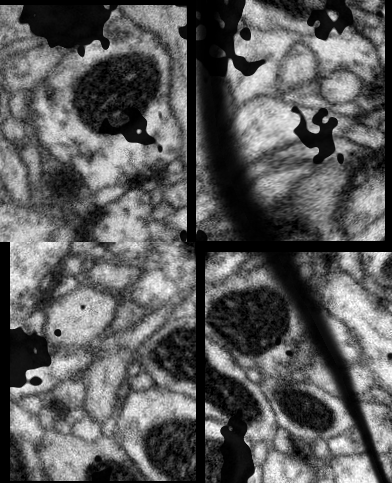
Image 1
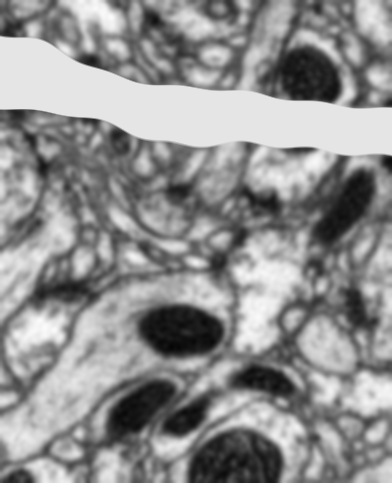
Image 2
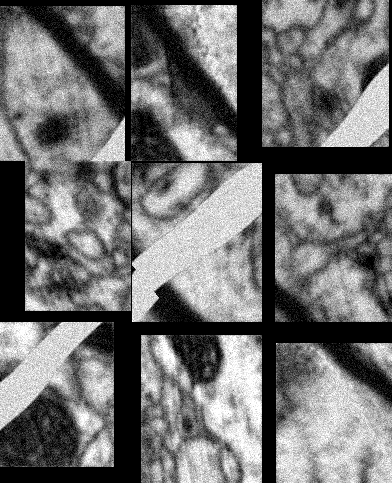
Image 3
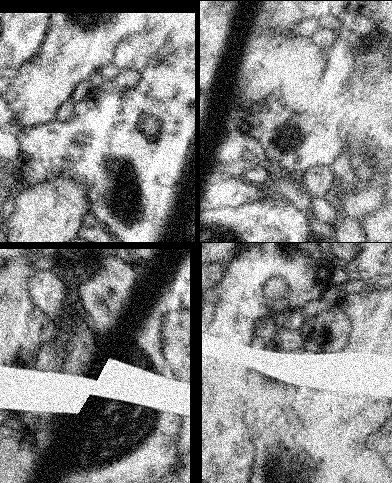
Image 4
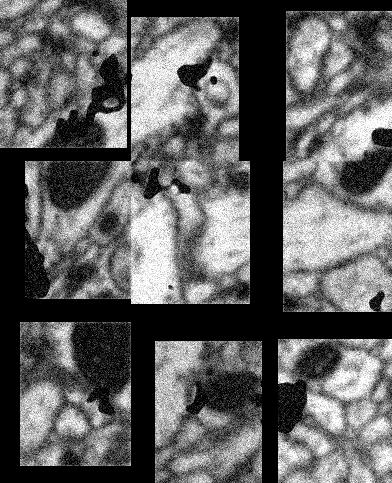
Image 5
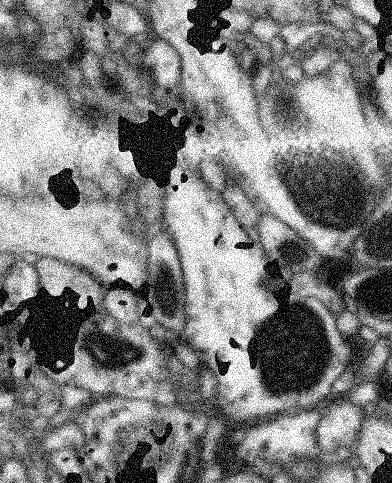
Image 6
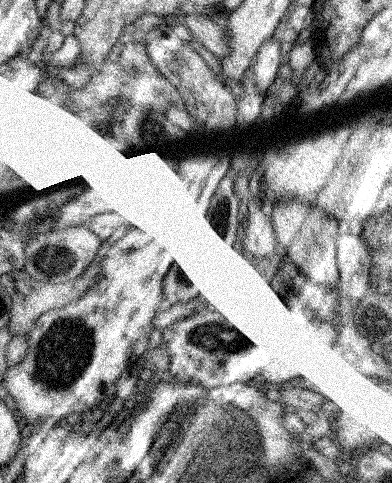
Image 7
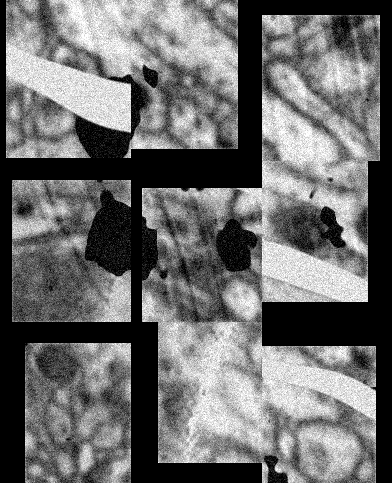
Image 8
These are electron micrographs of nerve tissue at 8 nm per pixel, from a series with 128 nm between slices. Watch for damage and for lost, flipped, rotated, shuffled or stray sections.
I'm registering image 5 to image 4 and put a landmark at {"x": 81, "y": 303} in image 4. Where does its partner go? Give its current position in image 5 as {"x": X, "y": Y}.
{"x": 231, "y": 95}

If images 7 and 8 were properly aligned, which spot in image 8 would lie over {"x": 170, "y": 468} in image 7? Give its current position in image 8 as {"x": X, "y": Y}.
{"x": 77, "y": 311}

